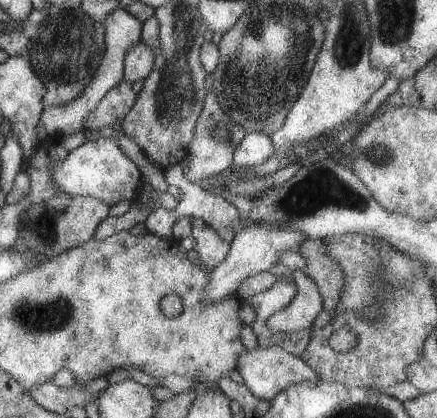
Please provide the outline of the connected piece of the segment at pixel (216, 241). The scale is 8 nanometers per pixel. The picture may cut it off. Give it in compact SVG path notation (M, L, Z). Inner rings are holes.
M188 217L191 235L194 237L198 263L214 269L228 255L231 243L218 237L215 231L201 217Z

